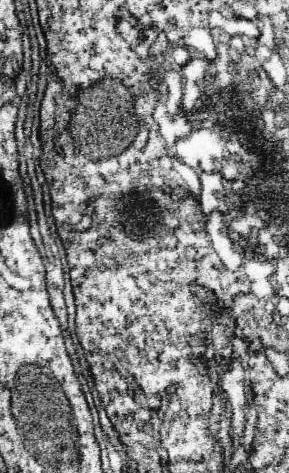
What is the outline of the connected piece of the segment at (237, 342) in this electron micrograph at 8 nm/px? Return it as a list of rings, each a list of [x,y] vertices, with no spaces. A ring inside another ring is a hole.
[[[234,339],[234,347],[234,354],[230,357],[230,363],[232,363],[234,356],[241,357],[244,366],[247,366],[250,354],[246,339]]]

